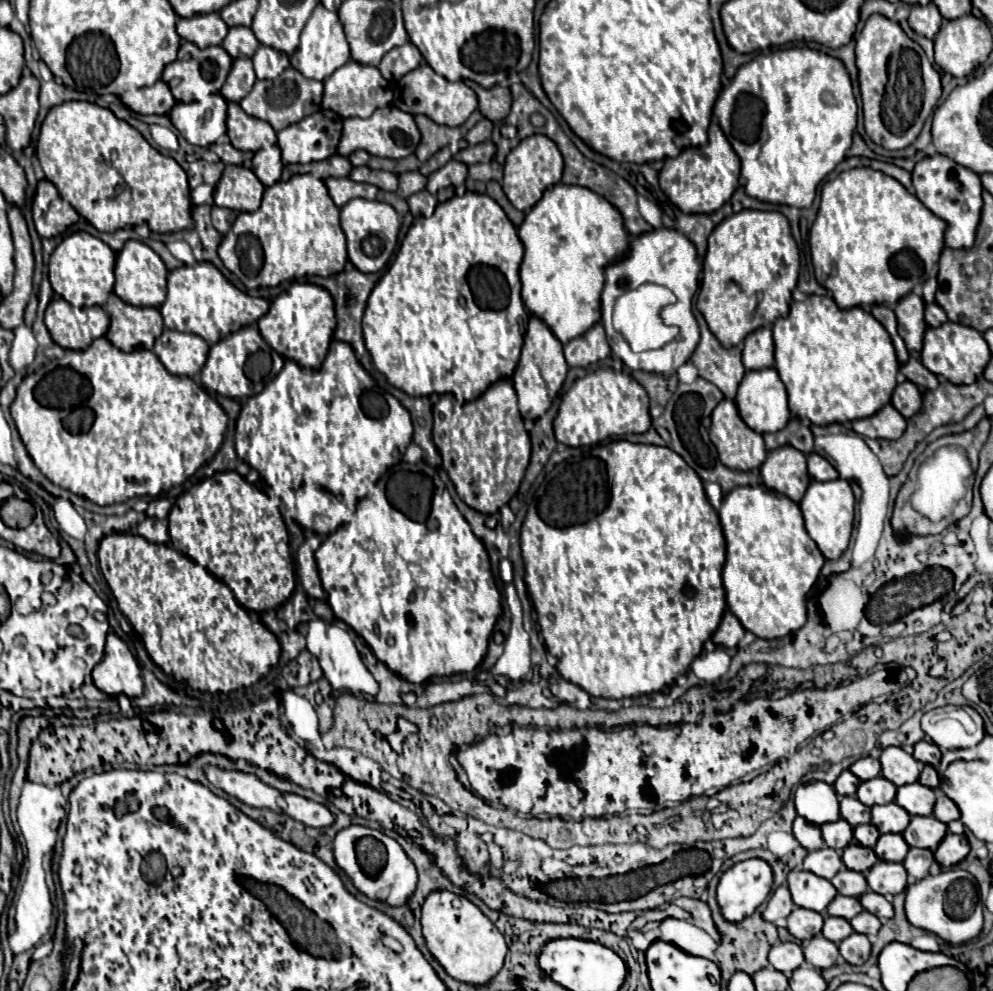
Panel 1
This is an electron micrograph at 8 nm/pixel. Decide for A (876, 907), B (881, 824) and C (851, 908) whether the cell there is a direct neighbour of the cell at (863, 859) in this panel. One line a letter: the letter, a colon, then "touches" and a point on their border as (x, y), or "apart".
A: apart
B: apart
C: apart

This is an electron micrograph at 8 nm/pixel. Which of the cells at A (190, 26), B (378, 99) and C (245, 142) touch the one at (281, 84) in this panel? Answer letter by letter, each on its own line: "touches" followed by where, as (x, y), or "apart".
A: apart
B: touches (322, 94)
C: touches (258, 118)

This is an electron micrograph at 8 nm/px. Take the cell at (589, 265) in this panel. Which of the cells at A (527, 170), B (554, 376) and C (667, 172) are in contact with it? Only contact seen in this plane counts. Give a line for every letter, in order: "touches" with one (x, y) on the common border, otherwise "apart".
A: touches (542, 194)
B: touches (548, 327)
C: apart

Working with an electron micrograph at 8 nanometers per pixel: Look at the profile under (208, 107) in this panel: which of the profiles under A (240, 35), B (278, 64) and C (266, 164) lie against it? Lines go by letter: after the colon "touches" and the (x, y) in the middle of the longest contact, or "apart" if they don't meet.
A: apart
B: apart
C: apart

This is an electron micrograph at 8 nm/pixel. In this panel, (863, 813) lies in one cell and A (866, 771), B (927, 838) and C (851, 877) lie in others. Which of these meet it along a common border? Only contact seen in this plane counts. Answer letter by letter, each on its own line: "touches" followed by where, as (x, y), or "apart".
A: apart
B: apart
C: apart

